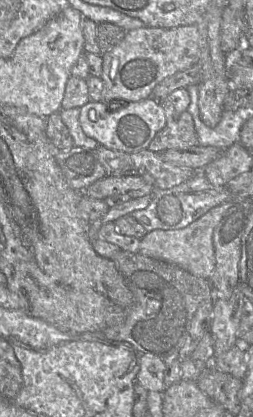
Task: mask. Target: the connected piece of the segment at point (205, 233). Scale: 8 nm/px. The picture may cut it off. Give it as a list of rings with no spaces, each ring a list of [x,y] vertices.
[[[224,202],[210,209],[202,217],[183,229],[153,230],[147,232],[146,235],[140,239],[139,253],[174,264],[194,276],[210,279],[215,269],[215,253],[213,246],[214,230],[227,210],[234,204],[235,202]]]

